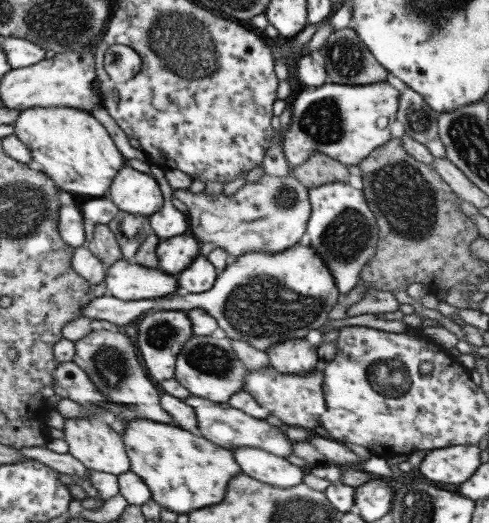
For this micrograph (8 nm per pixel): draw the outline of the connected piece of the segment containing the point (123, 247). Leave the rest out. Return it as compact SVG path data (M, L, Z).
M118 211L107 223L110 231L115 235L118 242L122 260L132 263L135 251L144 241L144 238L152 233L147 216L129 214Z

